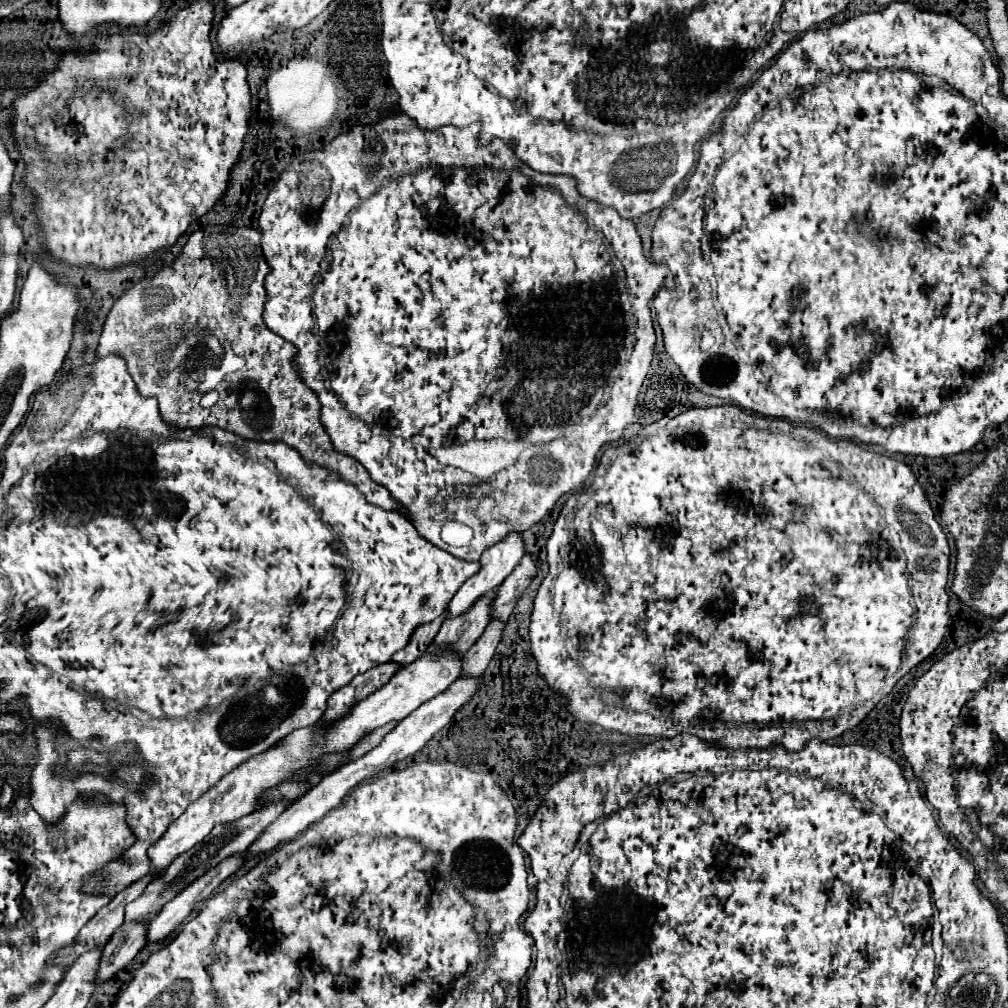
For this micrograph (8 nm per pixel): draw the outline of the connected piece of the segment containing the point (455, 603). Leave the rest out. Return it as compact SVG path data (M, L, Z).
M508 533L504 541L498 541L496 545L488 547L480 557L480 571L472 575L452 597L450 601L450 617L466 613L476 599L492 591L494 587L502 585L502 581L514 571L514 567L524 557L526 545L522 533Z

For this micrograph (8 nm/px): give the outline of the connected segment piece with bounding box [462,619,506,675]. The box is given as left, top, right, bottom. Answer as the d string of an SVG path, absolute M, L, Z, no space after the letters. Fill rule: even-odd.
M492 619L488 623L486 631L482 633L482 637L464 655L464 667L462 667L464 671L462 671L462 675L482 675L484 673L484 669L490 663L490 659L494 657L494 651L498 647L498 643L502 641L504 627L506 627L504 621Z

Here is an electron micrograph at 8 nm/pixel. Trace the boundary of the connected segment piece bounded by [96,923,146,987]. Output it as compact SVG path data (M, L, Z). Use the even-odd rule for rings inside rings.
M136 923L122 925L112 935L108 945L102 949L102 959L96 971L96 987L104 985L118 971L126 969L126 965L134 961L144 943L146 943L146 927Z

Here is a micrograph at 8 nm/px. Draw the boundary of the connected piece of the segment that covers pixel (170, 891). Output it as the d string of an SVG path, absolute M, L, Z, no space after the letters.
M272 803L264 809L258 809L256 813L250 813L248 817L242 817L240 821L232 821L228 825L216 825L212 829L212 833L200 841L198 845L194 845L190 851L182 853L180 857L174 859L174 863L156 879L152 879L148 883L148 887L144 889L144 893L134 899L132 903L126 905L126 915L124 921L154 921L156 913L160 913L160 909L164 909L164 905L168 901L172 901L172 897L176 897L176 893L180 893L180 889L188 887L192 881L196 881L196 877L200 877L200 873L206 873L208 869L214 869L216 865L220 865L220 861L224 861L224 857L232 857L232 853L240 853L246 851L246 847L288 807L288 803Z

